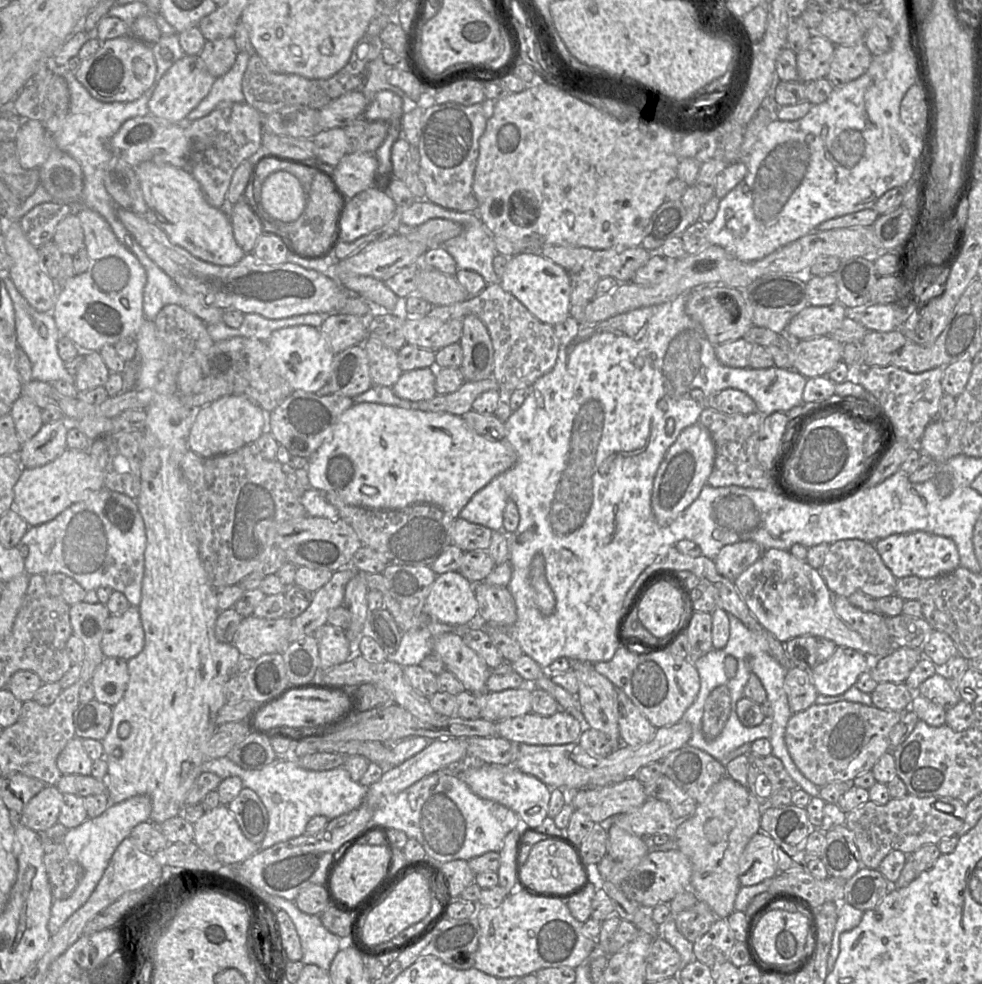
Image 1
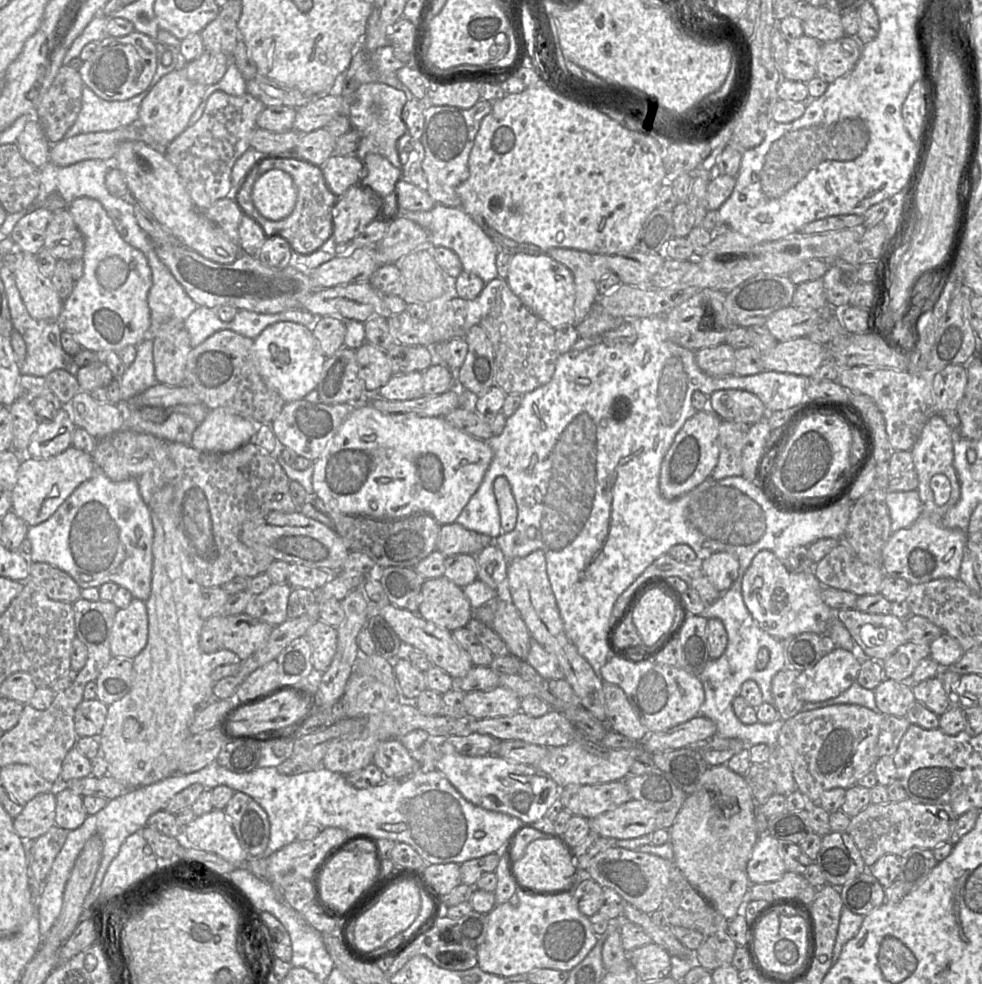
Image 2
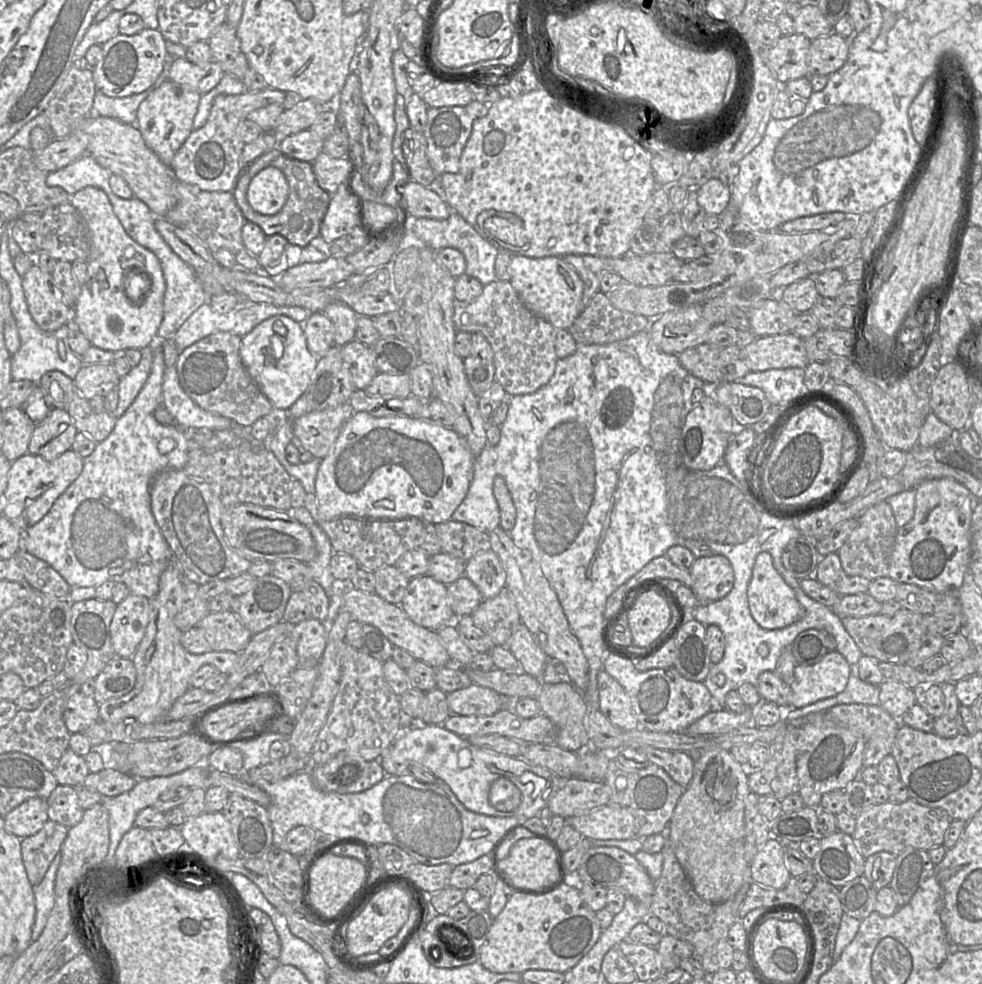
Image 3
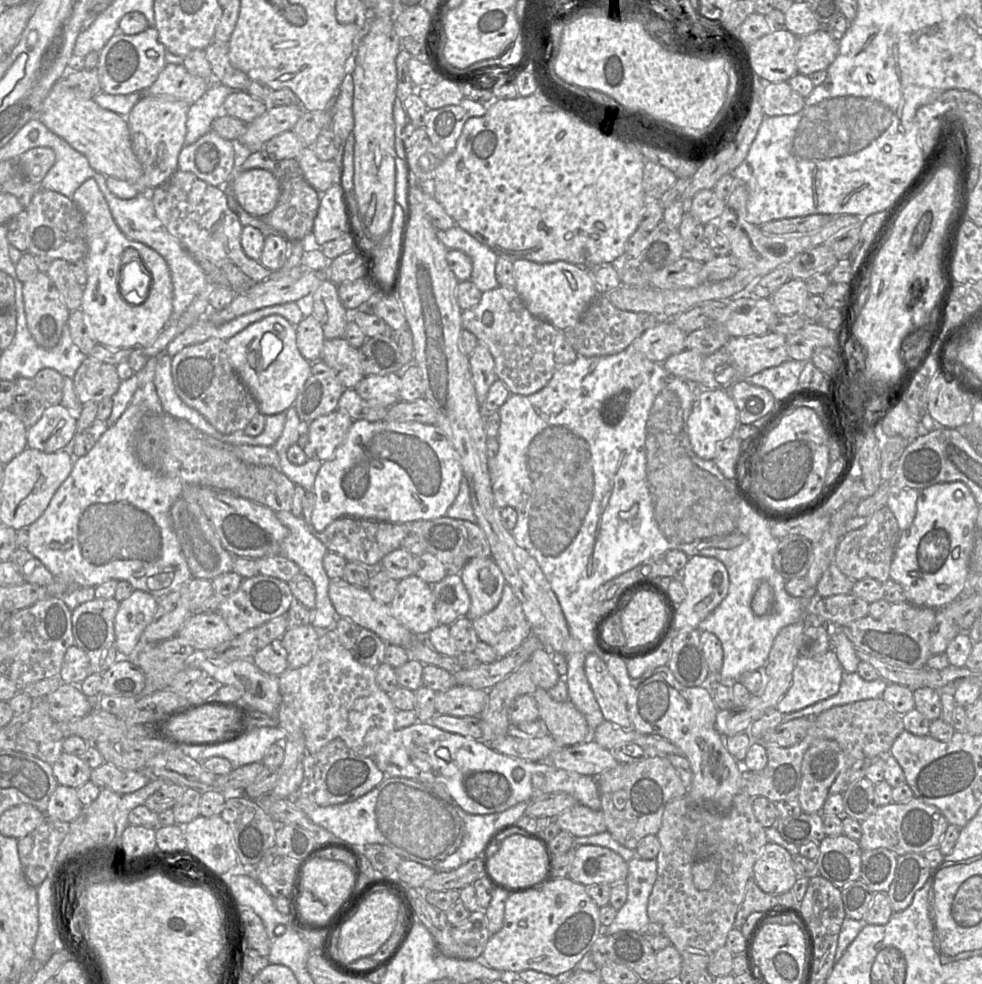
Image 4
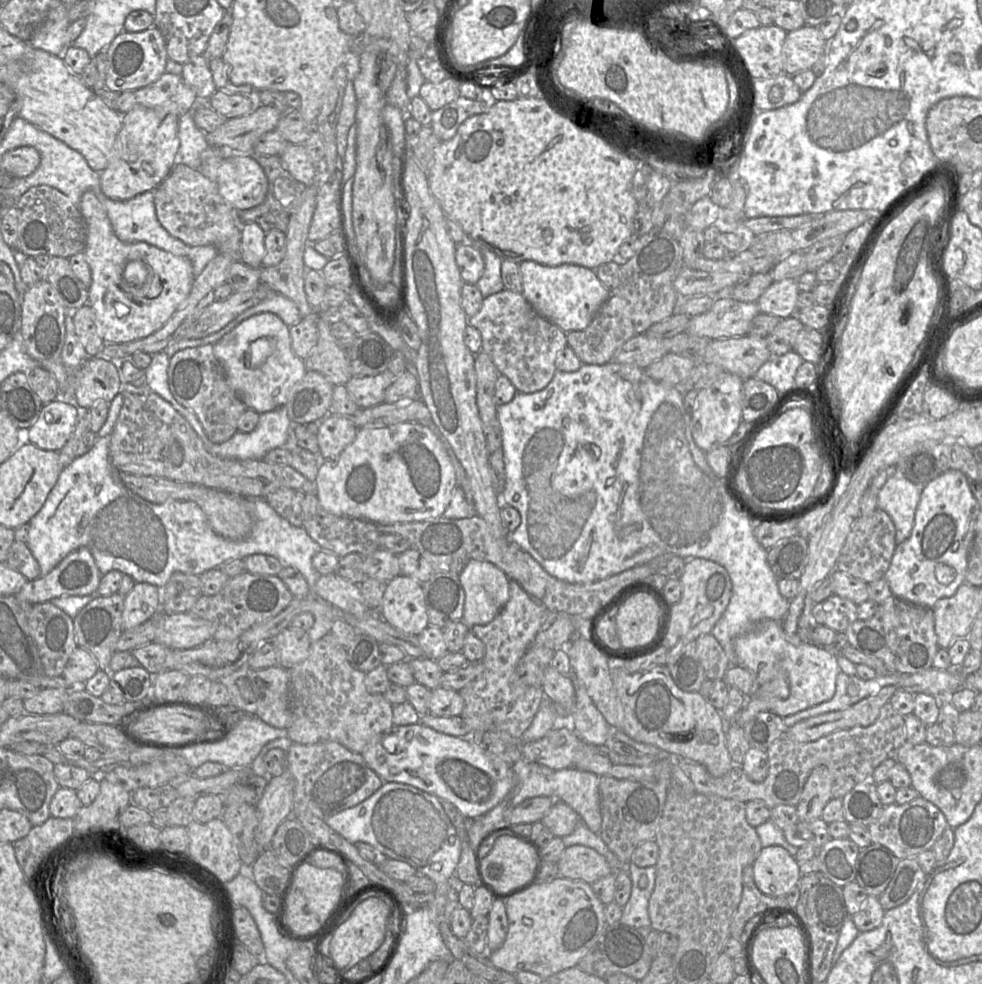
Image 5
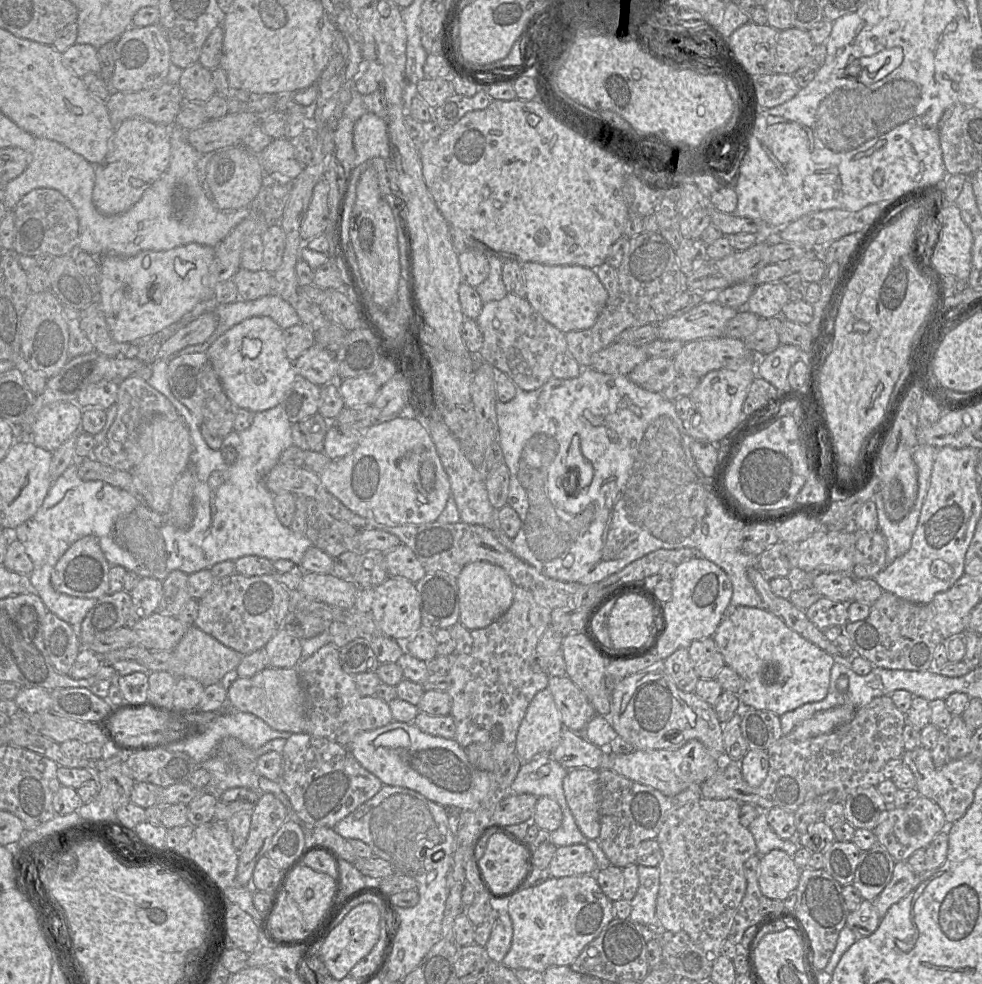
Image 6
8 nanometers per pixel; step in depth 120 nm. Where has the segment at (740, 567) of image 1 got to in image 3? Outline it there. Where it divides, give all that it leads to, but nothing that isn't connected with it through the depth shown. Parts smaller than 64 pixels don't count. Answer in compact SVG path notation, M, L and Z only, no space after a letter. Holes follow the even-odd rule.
M723 555L695 558L689 568L693 582L692 591L699 604L706 604L726 596L734 584L734 572L729 560Z

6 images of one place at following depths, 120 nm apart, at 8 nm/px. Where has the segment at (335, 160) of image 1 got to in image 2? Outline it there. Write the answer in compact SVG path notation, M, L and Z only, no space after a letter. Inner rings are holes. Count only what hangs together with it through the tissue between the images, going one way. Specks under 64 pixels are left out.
M320 128L302 134L295 150L290 151L296 159L308 161L316 166L322 166L334 154L336 138L325 128Z

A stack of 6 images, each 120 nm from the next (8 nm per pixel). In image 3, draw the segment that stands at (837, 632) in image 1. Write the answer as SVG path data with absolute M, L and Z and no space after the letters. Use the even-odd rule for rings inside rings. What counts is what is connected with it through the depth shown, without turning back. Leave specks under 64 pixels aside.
M760 552L755 559L747 589L747 598L753 619L764 629L784 628L800 620L805 614L805 610L797 600L794 590L787 585L774 568L772 557L768 552Z

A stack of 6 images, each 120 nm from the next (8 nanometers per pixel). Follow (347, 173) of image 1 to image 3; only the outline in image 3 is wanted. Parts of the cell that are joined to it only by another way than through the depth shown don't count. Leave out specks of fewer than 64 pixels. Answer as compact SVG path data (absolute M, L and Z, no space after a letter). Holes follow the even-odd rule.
M322 151L312 162L312 167L320 187L333 195L344 183L349 162L346 157L333 158Z

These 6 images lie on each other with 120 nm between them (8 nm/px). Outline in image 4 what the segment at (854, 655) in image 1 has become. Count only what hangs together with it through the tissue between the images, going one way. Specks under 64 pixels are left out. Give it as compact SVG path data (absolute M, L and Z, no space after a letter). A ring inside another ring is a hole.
M835 651L815 657L797 658L792 684L776 708L782 714L796 712L834 696L840 688L844 670Z

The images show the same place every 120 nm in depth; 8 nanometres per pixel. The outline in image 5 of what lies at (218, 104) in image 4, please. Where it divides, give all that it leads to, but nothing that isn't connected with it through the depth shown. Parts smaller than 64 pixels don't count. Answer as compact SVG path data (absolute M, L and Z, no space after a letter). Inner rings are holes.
M194 107L179 117L178 120L180 147L177 163L200 170L201 155L210 145L206 134L196 126L193 119L193 111Z

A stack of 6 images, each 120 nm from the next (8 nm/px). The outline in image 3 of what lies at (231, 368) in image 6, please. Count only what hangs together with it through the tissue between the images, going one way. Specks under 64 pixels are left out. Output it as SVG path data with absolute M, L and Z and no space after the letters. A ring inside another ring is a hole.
M286 315L272 316L241 337L239 355L276 413L288 410L307 390L319 359L307 347L303 324Z

